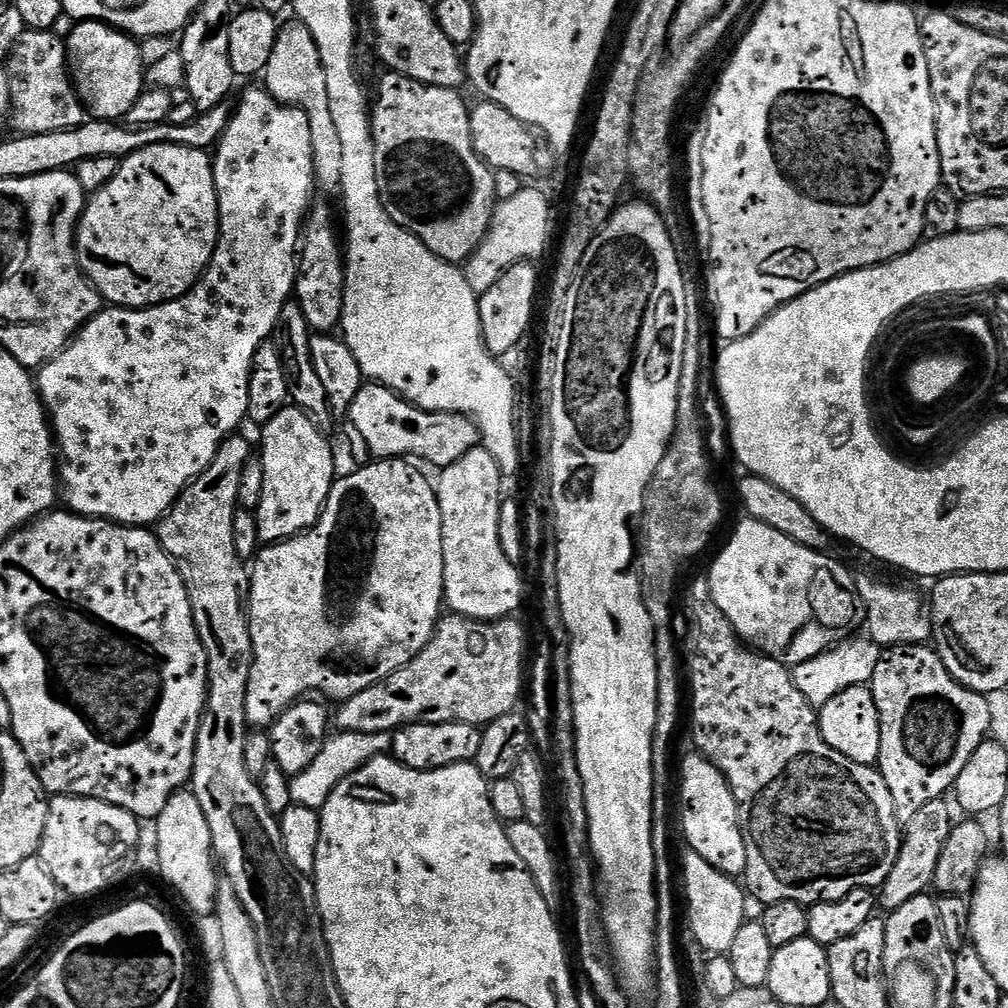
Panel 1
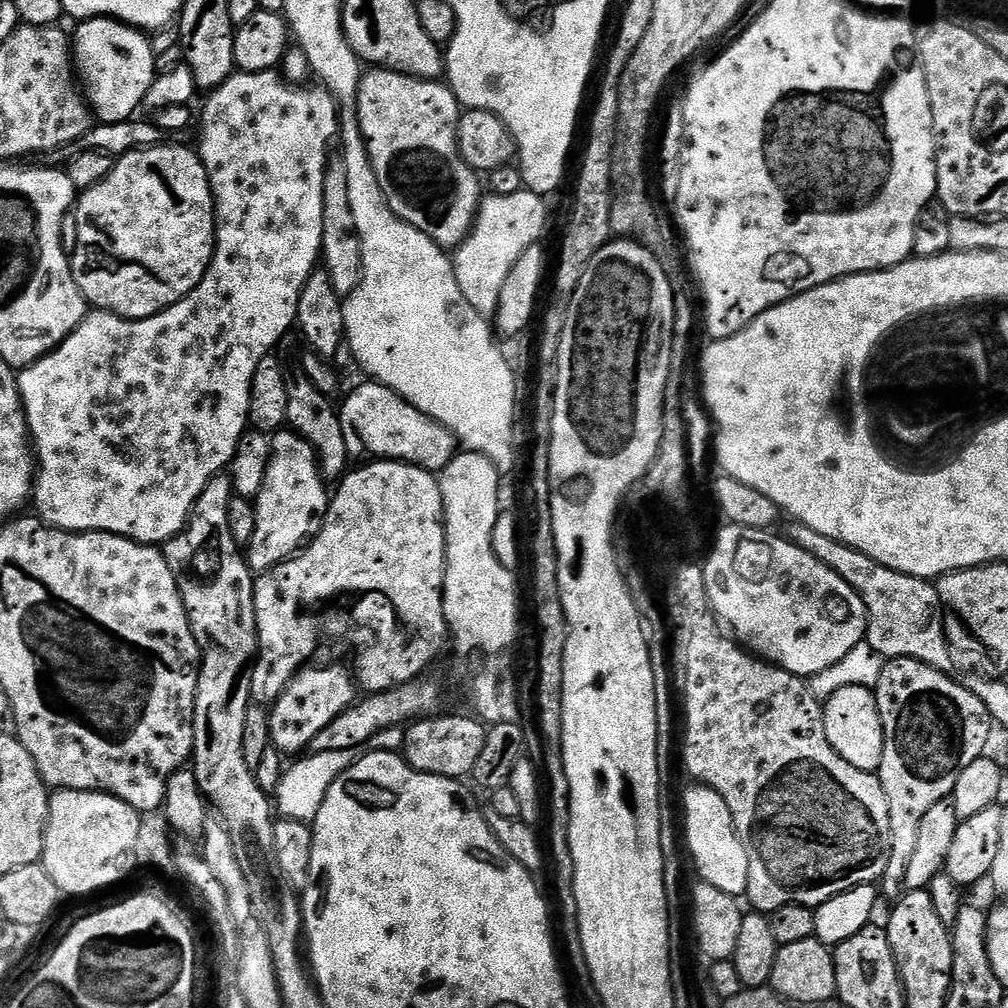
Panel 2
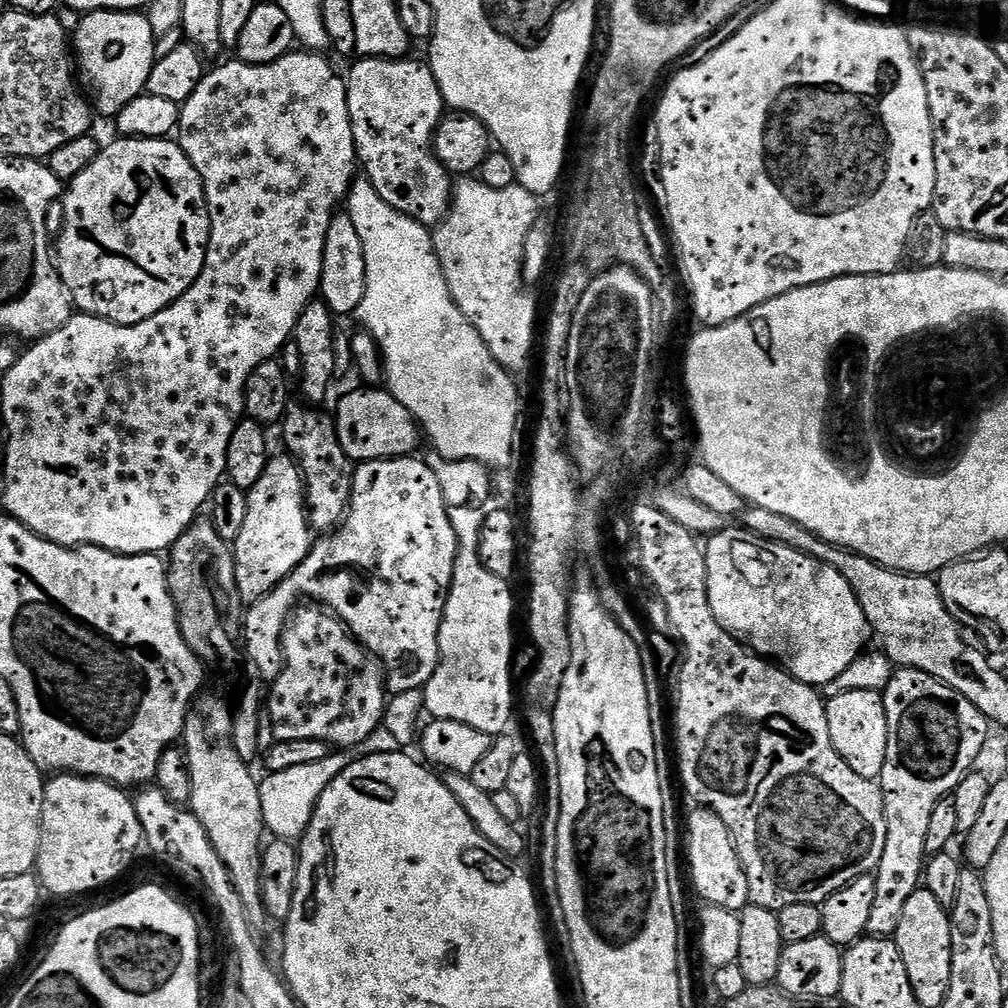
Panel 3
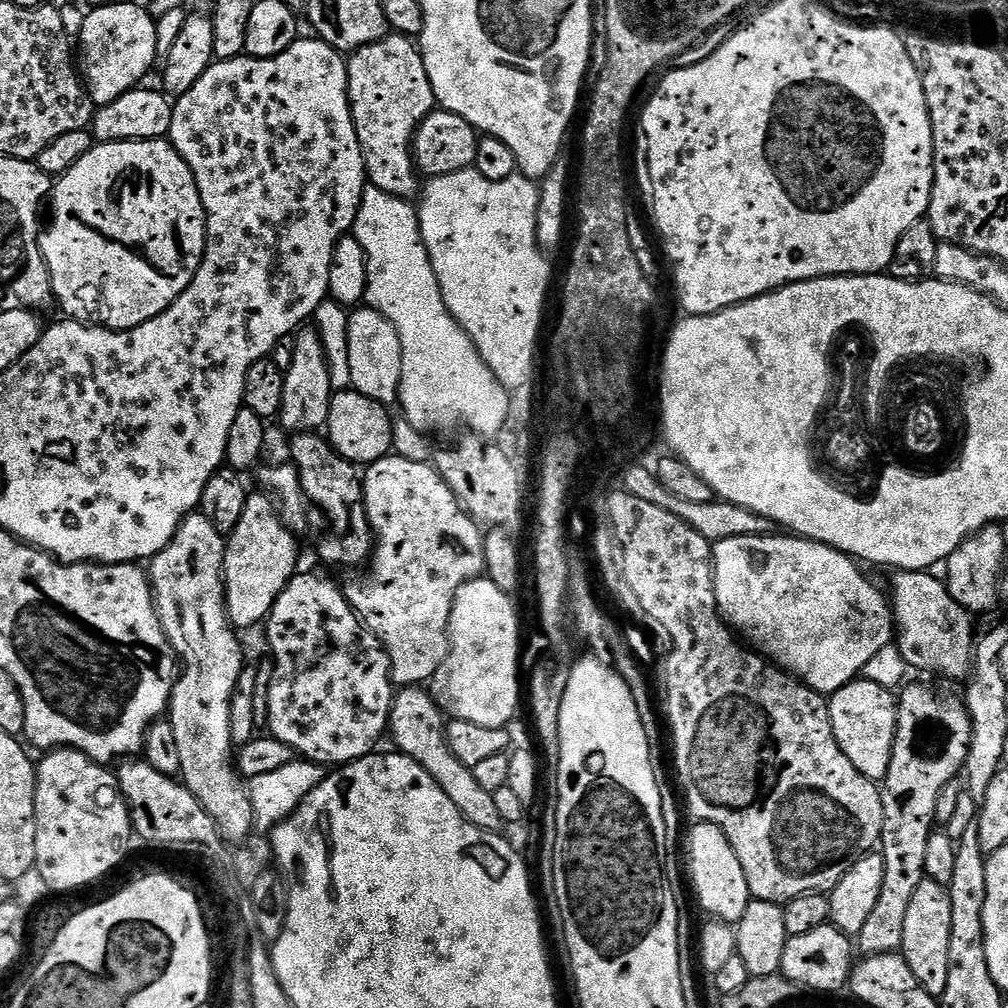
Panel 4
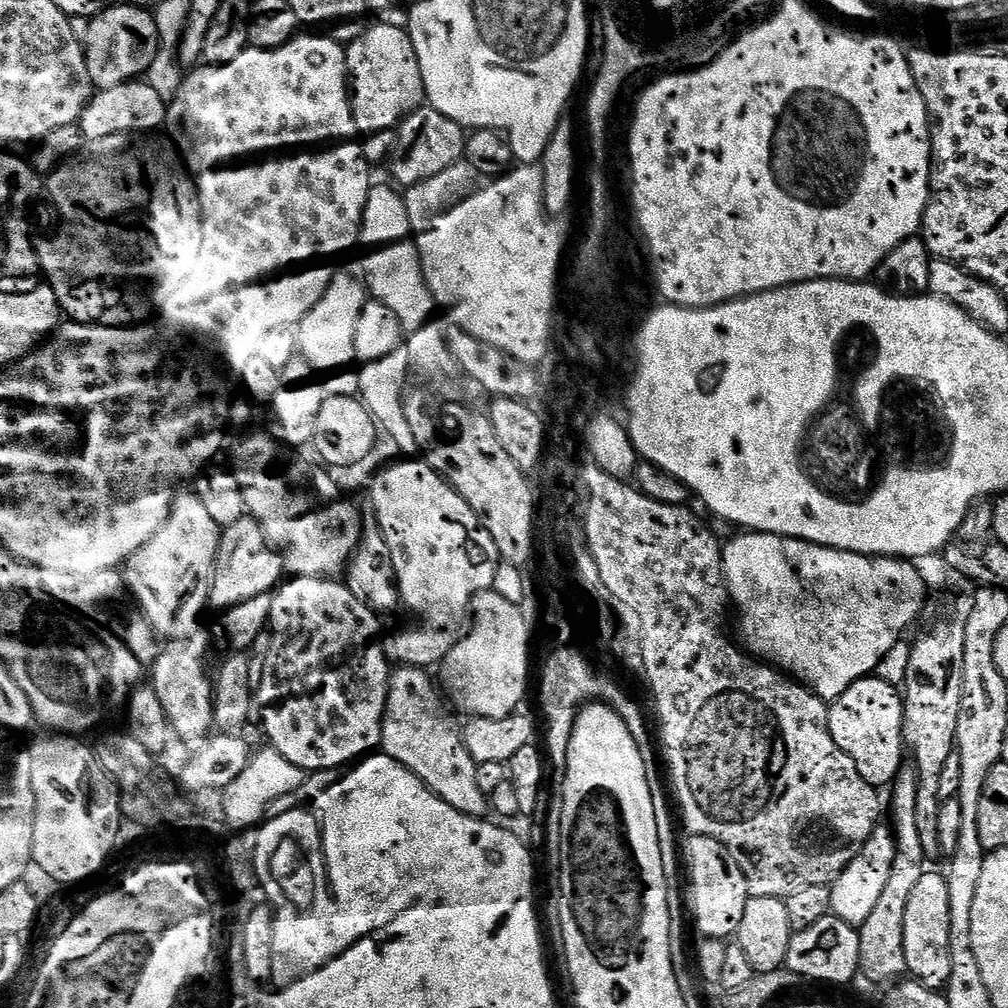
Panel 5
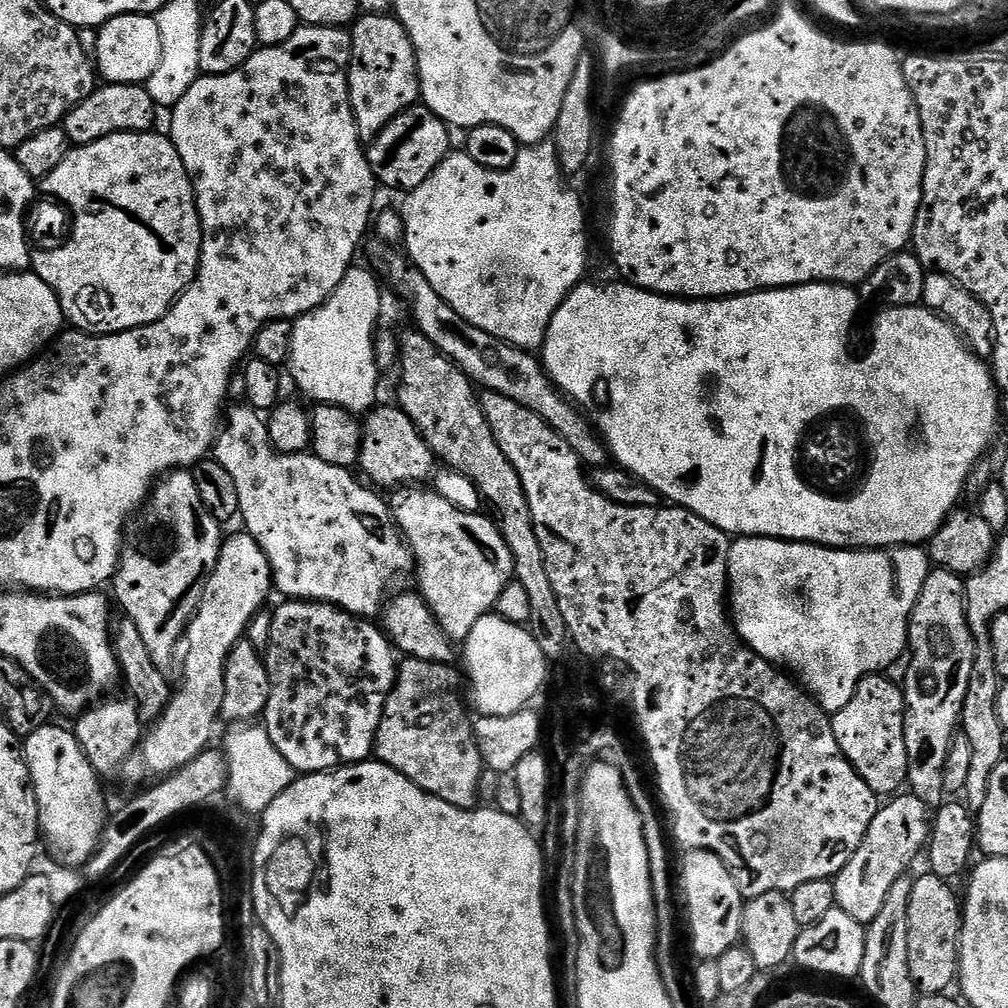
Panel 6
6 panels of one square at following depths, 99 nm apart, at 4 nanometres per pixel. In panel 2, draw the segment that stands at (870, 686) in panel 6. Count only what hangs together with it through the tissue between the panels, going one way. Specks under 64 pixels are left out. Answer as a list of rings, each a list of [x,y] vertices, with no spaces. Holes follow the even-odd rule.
[[[846,686],[838,690],[829,700],[823,701],[826,738],[836,753],[850,766],[863,772],[879,773],[884,749],[882,718],[878,714],[876,694],[873,689],[862,686]]]

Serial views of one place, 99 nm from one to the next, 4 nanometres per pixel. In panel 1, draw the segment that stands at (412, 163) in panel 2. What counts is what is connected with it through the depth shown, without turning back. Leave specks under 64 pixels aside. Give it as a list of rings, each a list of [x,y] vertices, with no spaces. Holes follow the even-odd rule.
[[[395,70],[384,75],[388,76],[381,78],[376,102],[374,98],[370,108],[382,206],[386,206],[386,214],[390,214],[395,224],[407,232],[413,232],[438,258],[449,264],[463,265],[483,243],[498,203],[493,169],[488,167],[485,160],[480,160],[474,150],[469,105],[464,105],[459,91],[423,84]]]

